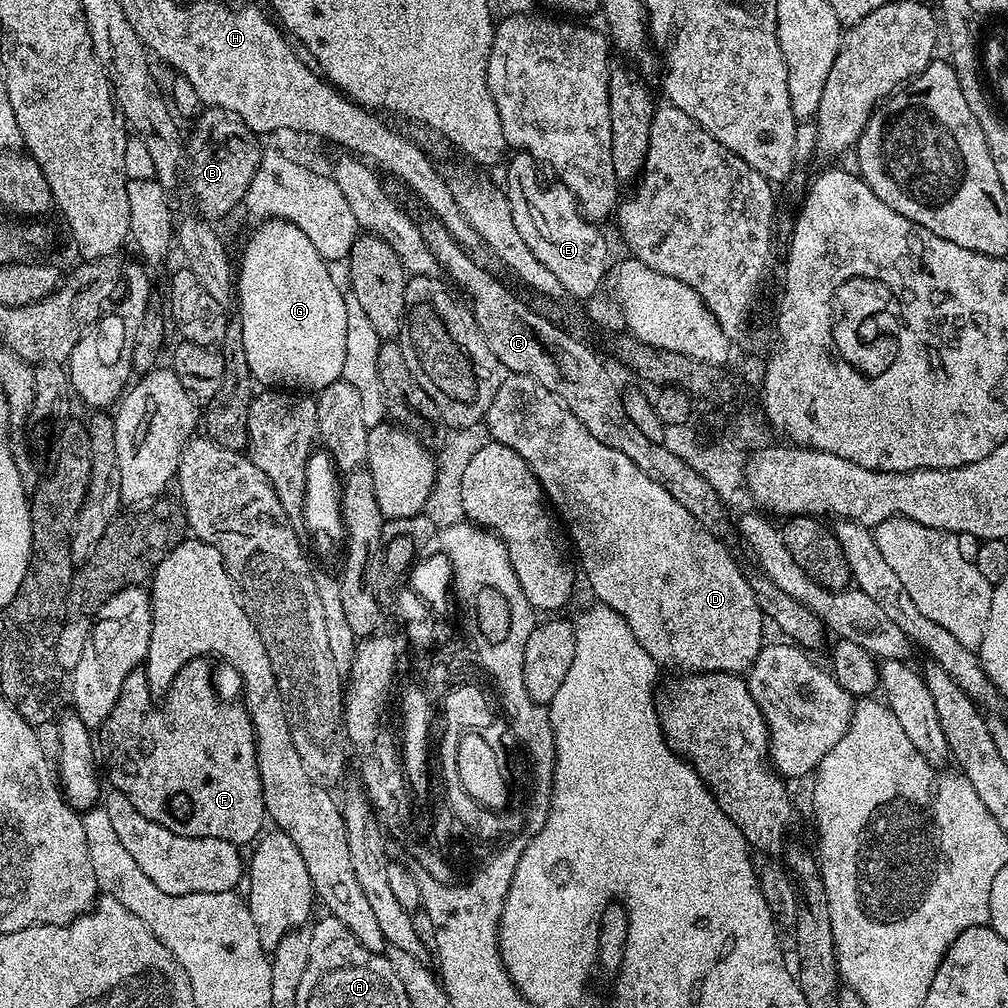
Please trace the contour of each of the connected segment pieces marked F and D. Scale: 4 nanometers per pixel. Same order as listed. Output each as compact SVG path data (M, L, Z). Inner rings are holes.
M197 658L182 666L168 687L161 708L152 705L154 697L143 671L131 672L126 682L122 682L114 710L110 710L106 722L98 729L98 752L111 787L126 794L134 810L146 814L150 822L158 822L158 826L190 838L222 838L222 842L237 846L251 845L261 835L260 827L266 824L254 730L243 703L227 704L220 700L214 672L212 676L208 664L211 663L207 659Z
M519 374L505 375L504 381L498 386L498 394L494 394L494 402L490 402L490 410L486 417L487 424L489 432L487 435L502 446L510 446L510 450L514 450L528 463L530 470L538 478L545 497L550 501L551 507L555 509L558 516L558 511L560 511L561 517L559 516L559 519L562 524L562 519L564 519L565 525L563 524L563 527L566 532L566 527L568 527L569 533L567 532L567 535L570 540L570 535L572 535L573 541L571 540L571 543L574 545L574 552L578 557L583 579L584 576L588 579L588 584L592 587L593 594L596 595L595 599L599 603L605 604L610 610L622 614L622 618L626 618L626 626L630 626L630 630L634 630L634 638L638 642L638 646L642 646L642 650L646 650L646 654L650 654L657 665L664 667L665 664L668 668L681 668L684 671L681 673L684 674L697 672L747 673L758 658L760 649L766 643L766 637L764 637L766 617L760 611L745 569L742 570L736 565L735 558L728 553L727 546L716 537L717 533L713 529L705 526L702 521L696 520L694 514L690 514L690 510L686 510L686 506L682 506L682 502L678 502L678 498L674 498L674 494L669 494L667 490L662 490L662 486L658 486L658 482L646 478L646 474L642 474L642 470L638 470L638 466L634 466L634 462L630 462L630 458L626 458L626 454L618 454L618 450L610 450L610 446L598 442L598 438L594 438L594 434L590 434L590 430L586 430L586 426L582 426L582 422L578 422L578 418L574 418L574 414L570 414L570 410L566 410L566 406L562 406L558 398L554 398L554 394L550 394L550 390L546 390L546 386L542 386L542 382L538 382L534 378Z

